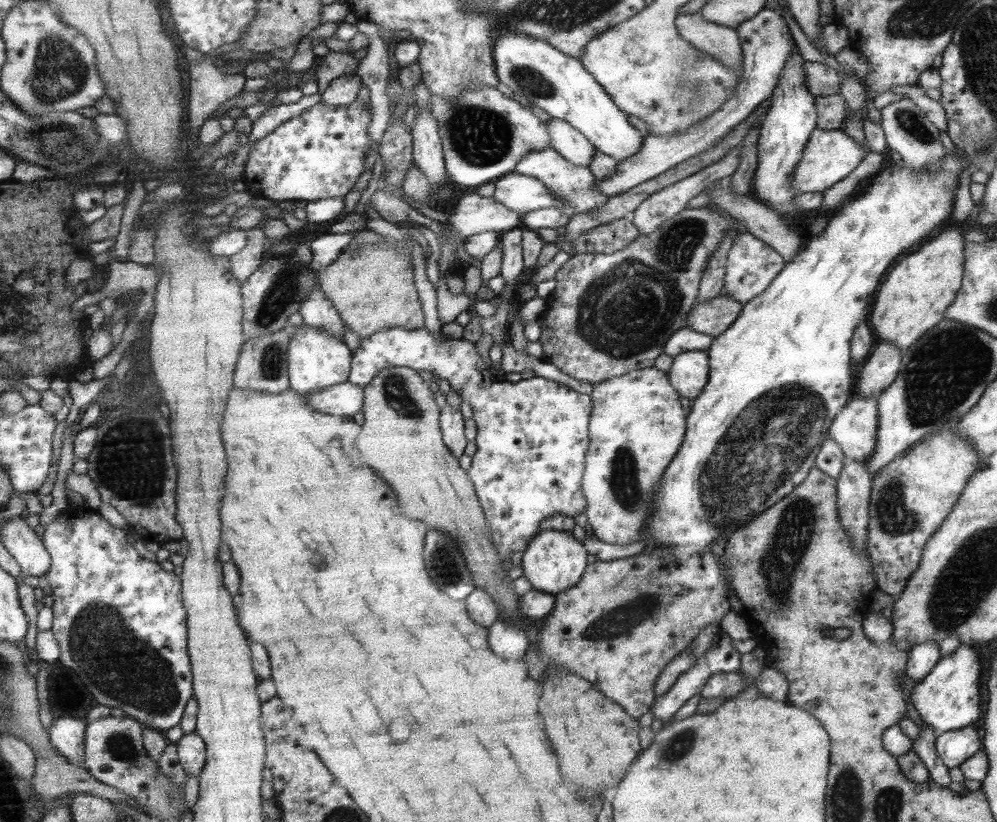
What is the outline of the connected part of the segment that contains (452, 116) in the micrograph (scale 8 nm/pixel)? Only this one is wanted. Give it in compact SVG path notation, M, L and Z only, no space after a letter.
M487 85L463 89L455 99L431 95L429 114L437 122L446 174L454 184L459 186L481 186L485 182L495 181L498 177L513 173L517 162L525 158L525 154L529 154L533 149L551 146L552 139L549 138L547 126L541 128L537 116L533 116L527 108L523 108L515 100L505 98L501 92Z

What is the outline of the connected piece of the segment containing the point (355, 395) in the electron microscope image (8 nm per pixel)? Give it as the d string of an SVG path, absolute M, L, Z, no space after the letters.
M348 380L331 385L311 394L305 398L312 410L322 414L350 417L363 406L364 393L360 386Z

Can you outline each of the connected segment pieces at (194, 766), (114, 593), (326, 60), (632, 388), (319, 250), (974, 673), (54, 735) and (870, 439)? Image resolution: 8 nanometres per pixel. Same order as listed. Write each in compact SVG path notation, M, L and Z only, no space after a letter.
M195 732L183 733L178 742L175 742L179 765L185 775L198 778L201 768L205 765L205 746L201 737Z
M70 505L61 516L51 524L45 526L42 540L50 552L53 562L49 573L46 574L44 582L52 586L52 598L54 603L53 610L53 626L59 644L61 644L62 653L60 662L71 670L74 670L77 676L85 682L85 686L93 692L93 696L97 700L98 705L105 705L111 708L120 708L126 716L133 717L143 727L165 733L169 728L177 726L181 721L181 714L184 714L185 705L191 698L191 672L189 670L188 656L188 614L185 611L184 603L181 602L181 580L175 574L163 572L159 568L159 564L141 560L137 556L137 552L133 550L133 540L127 528L119 529L113 526L111 522L107 522L98 511L93 511L86 506L77 507Z
M329 50L314 67L317 92L323 93L328 83L339 76L354 75L358 62L351 54Z
M653 367L630 370L621 376L595 383L589 396L592 402L592 416L588 424L589 448L585 453L584 476L581 477L581 490L585 496L584 513L593 535L599 541L625 546L639 541L645 530L655 488L661 482L665 466L680 450L685 434L686 413L679 402L680 393L668 381L668 375Z
M357 231L343 234L323 233L310 242L312 263L319 267L329 266L337 260L341 251L351 244L351 236L355 236Z
M959 645L955 651L941 657L925 678L915 682L910 701L923 723L936 732L957 730L975 722L981 712L981 660L973 645Z
M65 716L54 719L52 727L48 730L52 744L65 756L72 764L85 765L85 737L89 722L73 716Z
M875 397L853 398L828 426L828 438L841 449L845 459L865 462L877 443Z

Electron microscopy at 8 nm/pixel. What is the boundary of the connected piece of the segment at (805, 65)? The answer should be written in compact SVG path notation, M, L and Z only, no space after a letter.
M805 61L801 64L801 70L805 74L805 86L814 98L838 94L841 76L837 74L836 70L817 62Z

